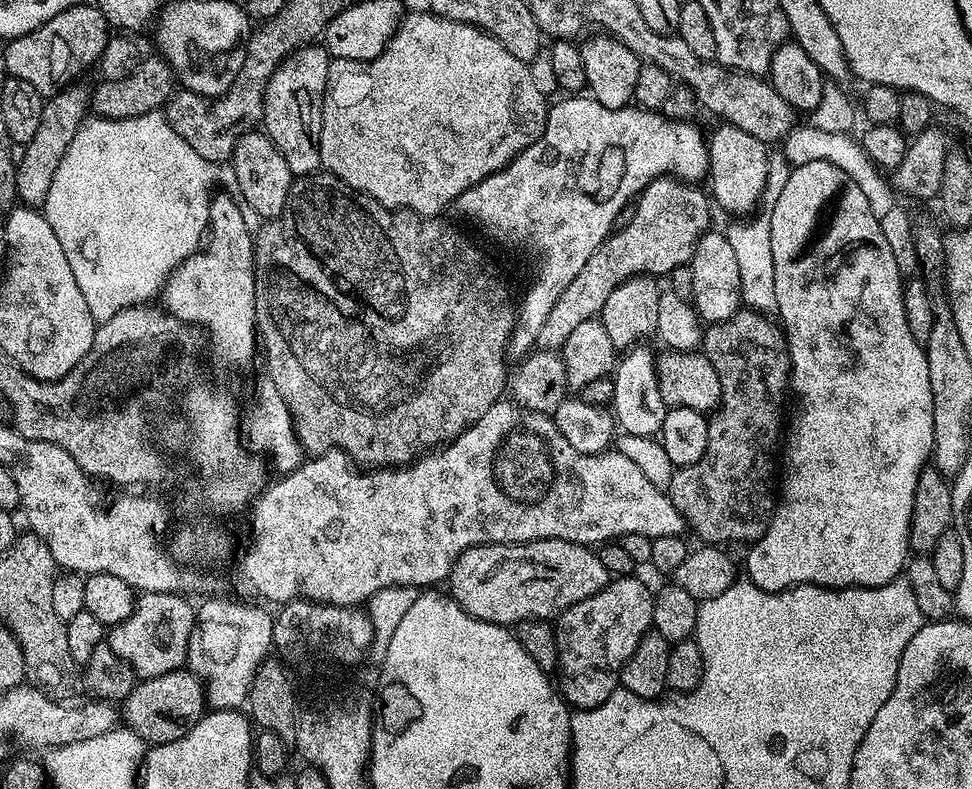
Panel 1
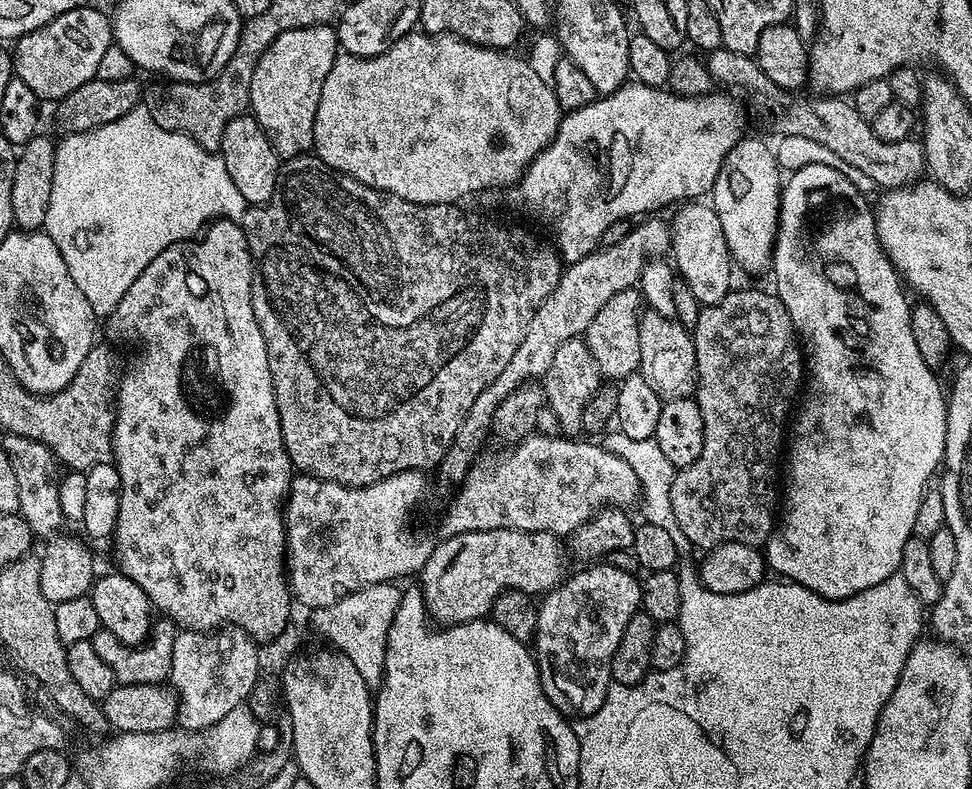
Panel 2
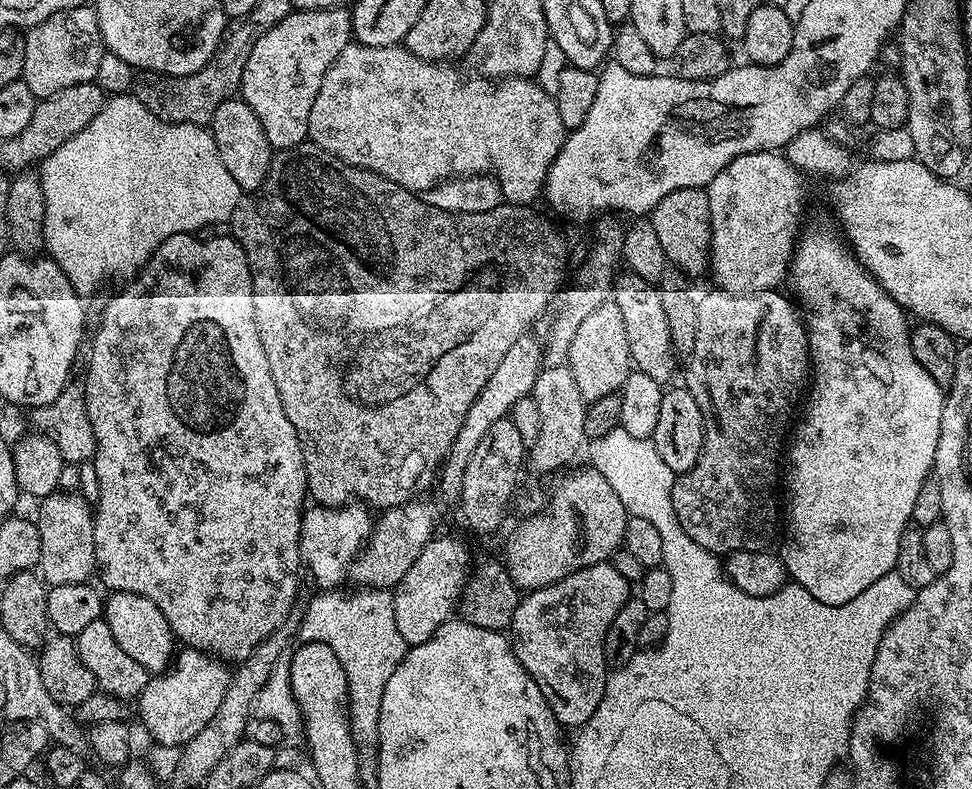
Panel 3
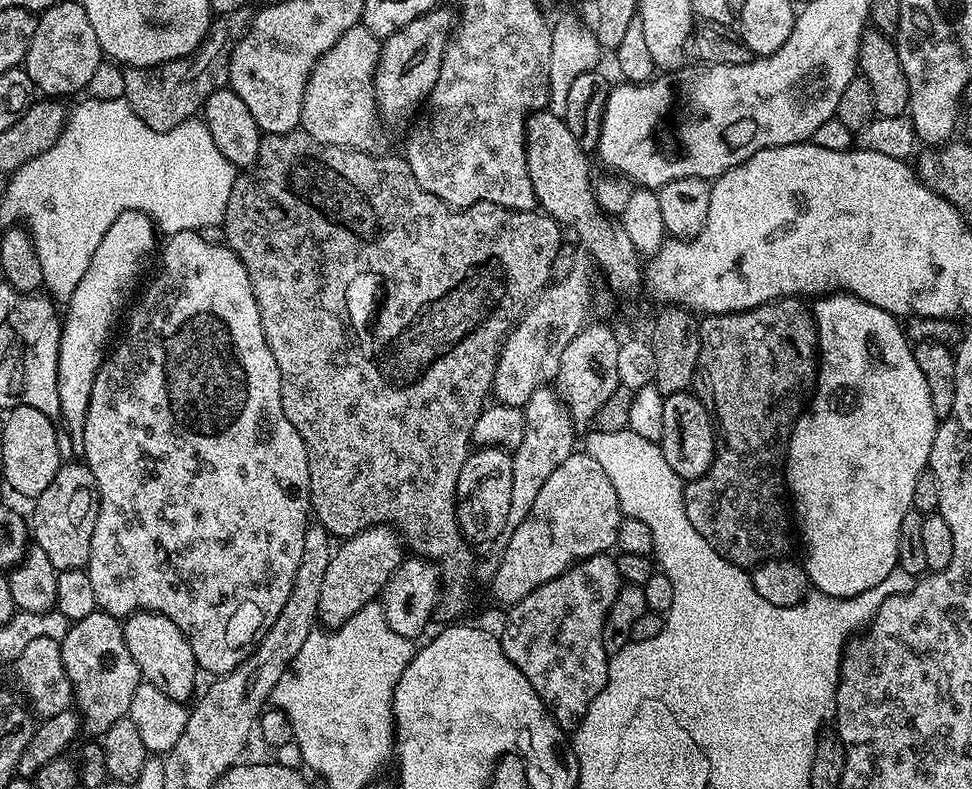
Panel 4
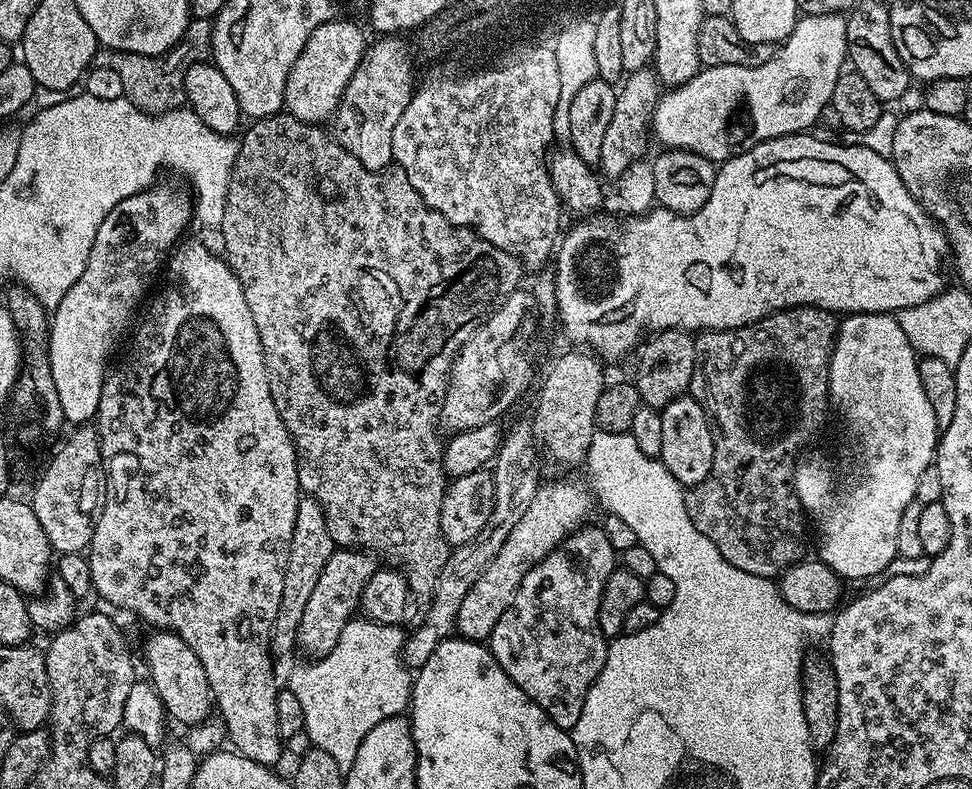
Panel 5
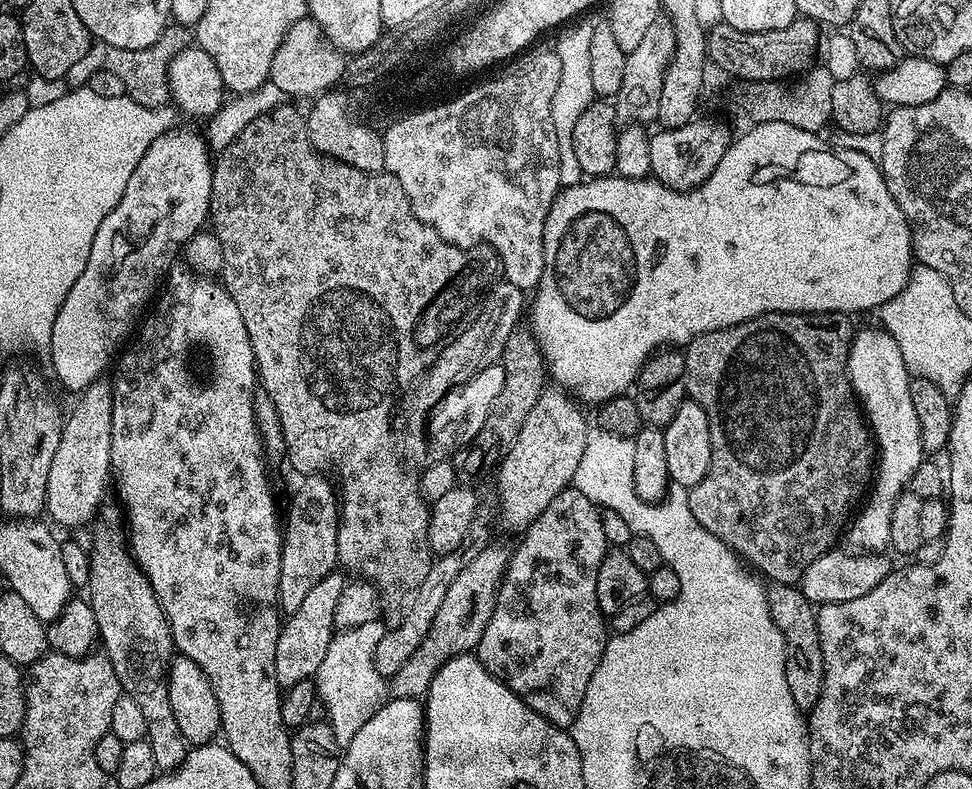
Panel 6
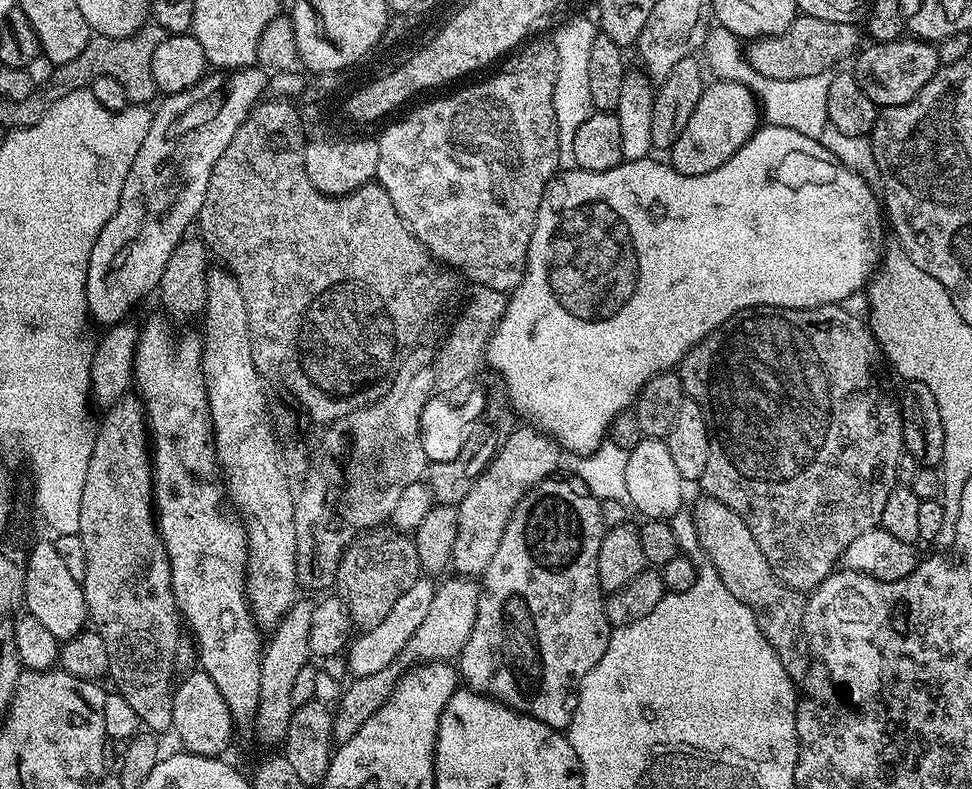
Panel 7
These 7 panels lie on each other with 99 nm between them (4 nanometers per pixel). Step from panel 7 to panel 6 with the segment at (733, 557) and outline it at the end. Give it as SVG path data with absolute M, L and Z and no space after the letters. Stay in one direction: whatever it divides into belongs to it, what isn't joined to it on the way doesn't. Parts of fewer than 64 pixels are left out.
M772 582L767 585L766 591L772 621L778 630L782 630L784 639L786 686L790 686L790 698L794 698L801 712L807 714L818 702L824 681L824 659L816 625L817 609L803 596L799 587Z

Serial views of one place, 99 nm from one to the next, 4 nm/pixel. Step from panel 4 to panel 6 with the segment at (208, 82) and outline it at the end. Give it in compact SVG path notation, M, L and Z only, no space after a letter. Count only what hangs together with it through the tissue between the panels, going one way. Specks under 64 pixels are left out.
M169 23L168 27L154 42L154 46L146 46L142 50L122 50L122 46L110 46L109 44L93 43L91 48L70 66L66 77L66 84L69 89L82 88L88 85L90 78L98 74L98 70L111 70L118 74L122 82L126 82L126 94L138 106L150 106L151 108L162 108L169 103L168 95L168 71L170 62L174 62L174 54L178 54L183 48L193 43L194 32L182 24Z

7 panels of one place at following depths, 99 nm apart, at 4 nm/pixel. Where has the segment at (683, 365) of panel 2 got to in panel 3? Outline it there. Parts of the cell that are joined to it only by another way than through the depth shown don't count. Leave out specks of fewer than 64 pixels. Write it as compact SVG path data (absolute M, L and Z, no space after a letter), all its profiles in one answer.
M635 274L627 275L621 275L615 281L614 302L618 310L622 310L622 322L626 322L626 342L630 342L632 363L635 371L645 372L650 378L665 382L671 378L678 356L673 349L671 328L662 306L662 291L653 281L643 280Z

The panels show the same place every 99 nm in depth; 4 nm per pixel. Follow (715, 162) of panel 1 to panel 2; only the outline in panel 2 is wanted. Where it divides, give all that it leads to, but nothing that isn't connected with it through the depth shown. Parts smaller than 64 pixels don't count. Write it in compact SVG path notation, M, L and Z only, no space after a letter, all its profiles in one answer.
M741 138L724 153L724 165L716 176L710 193L710 203L722 222L728 252L735 267L744 272L760 272L772 262L772 247L780 228L780 197L782 172L777 167L776 154L760 140Z

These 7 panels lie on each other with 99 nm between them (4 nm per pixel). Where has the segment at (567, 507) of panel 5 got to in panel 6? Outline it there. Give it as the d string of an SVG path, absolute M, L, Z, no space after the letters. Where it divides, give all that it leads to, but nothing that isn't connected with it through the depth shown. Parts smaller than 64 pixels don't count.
M492 544L482 549L473 559L464 564L454 578L438 611L431 622L426 638L416 648L410 659L402 664L388 680L388 690L393 697L417 699L427 695L434 675L450 658L467 655L481 641L482 633L493 613L496 594L503 580L504 571L511 556L509 545Z

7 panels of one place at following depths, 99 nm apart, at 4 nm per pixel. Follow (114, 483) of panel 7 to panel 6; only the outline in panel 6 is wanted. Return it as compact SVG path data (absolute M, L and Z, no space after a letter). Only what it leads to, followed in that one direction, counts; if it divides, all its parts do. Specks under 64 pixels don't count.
M101 507L91 525L90 578L86 599L94 610L99 643L104 643L102 650L114 666L114 674L118 674L120 691L134 698L141 709L147 728L145 739L154 751L157 769L175 771L185 760L188 743L175 721L170 703L168 665L174 656L172 631L146 574L132 558L122 512L116 508Z

